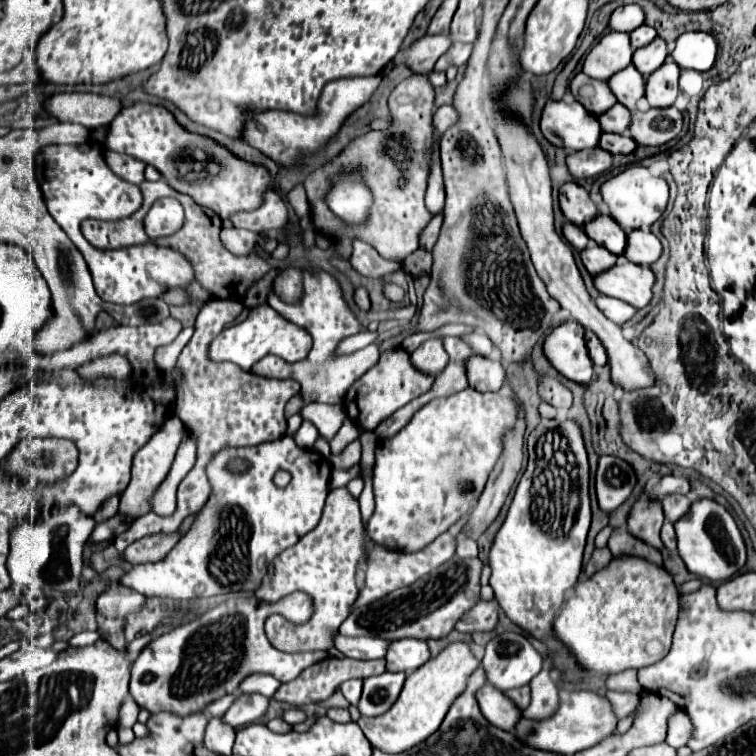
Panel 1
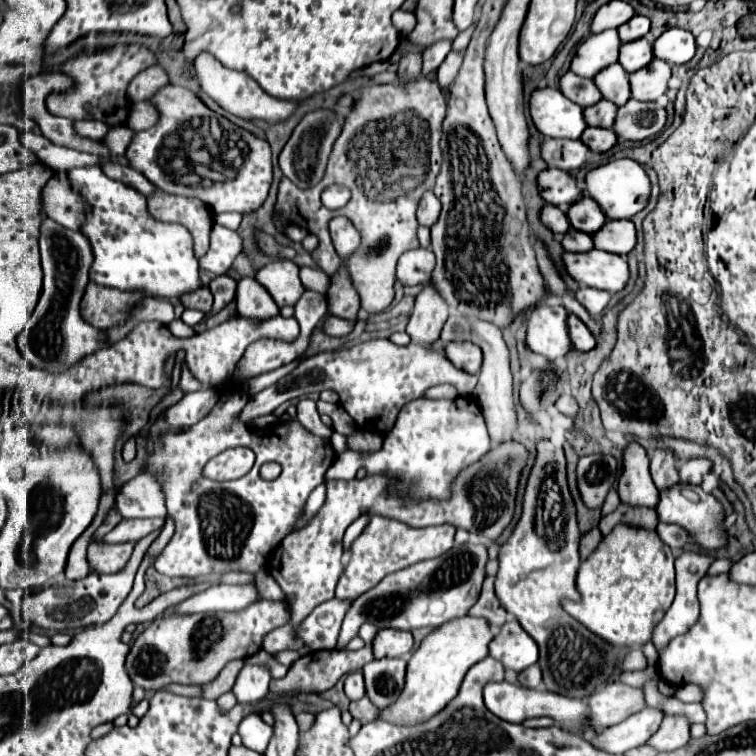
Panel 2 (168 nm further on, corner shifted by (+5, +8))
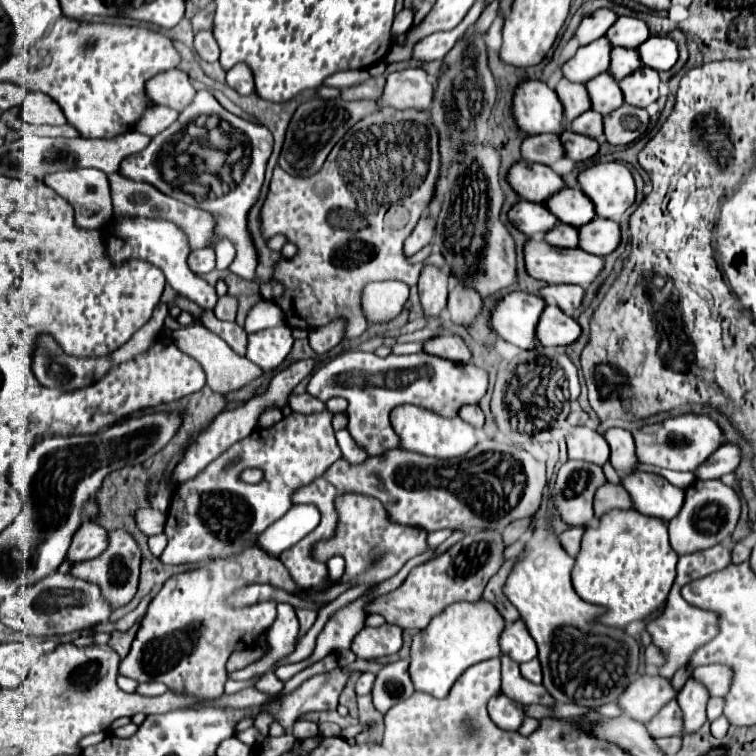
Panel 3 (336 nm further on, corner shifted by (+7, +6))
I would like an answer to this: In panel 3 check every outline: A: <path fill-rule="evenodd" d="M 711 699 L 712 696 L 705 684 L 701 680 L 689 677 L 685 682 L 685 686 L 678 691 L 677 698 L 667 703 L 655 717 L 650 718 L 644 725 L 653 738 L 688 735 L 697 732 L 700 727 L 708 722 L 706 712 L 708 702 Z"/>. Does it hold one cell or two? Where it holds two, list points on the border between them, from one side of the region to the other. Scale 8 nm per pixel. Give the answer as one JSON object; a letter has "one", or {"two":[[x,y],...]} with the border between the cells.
{"A":{"two":[[677,698],[677,703],[681,709],[683,734]]}}

